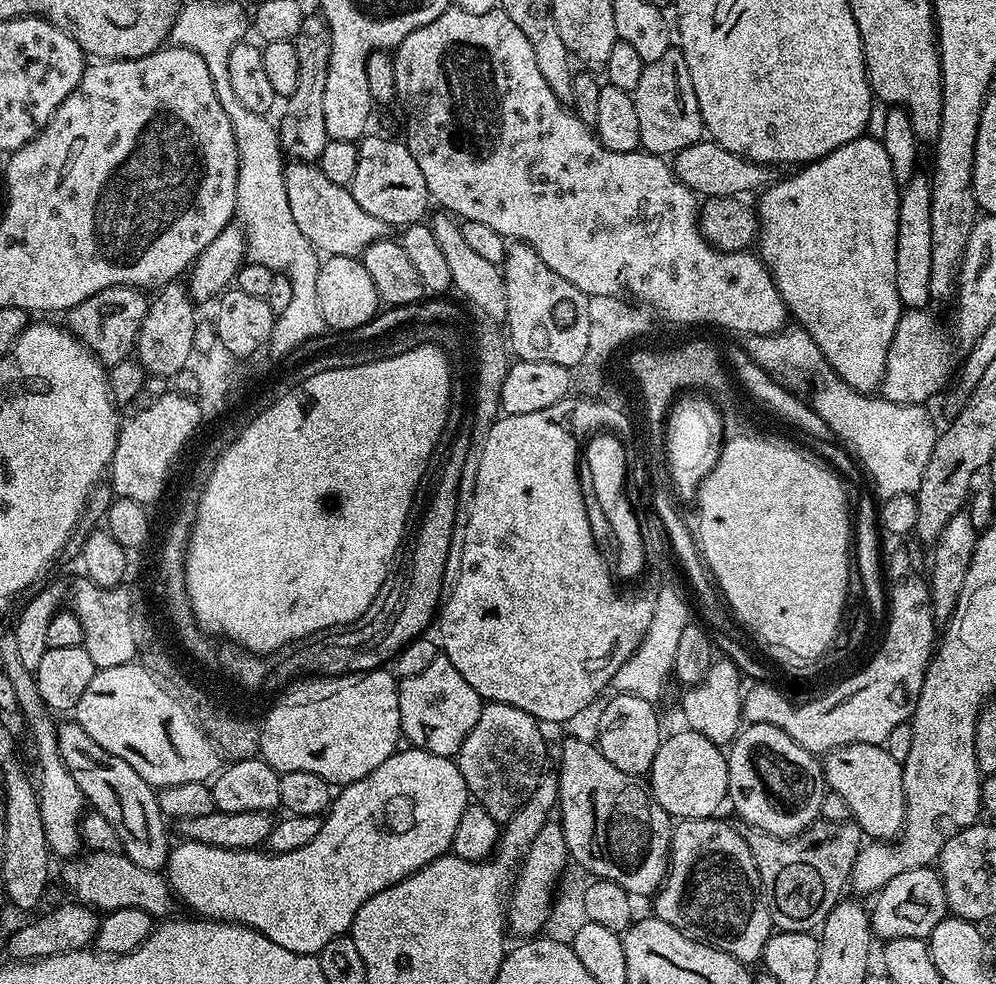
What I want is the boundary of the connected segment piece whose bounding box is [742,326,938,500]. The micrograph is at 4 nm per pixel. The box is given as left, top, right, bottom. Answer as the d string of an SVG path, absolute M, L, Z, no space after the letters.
M788 326L768 336L747 337L742 347L748 359L765 372L772 374L775 368L789 368L812 383L812 408L818 418L822 418L825 429L833 432L837 437L832 436L841 445L851 449L861 465L864 463L865 470L876 483L880 498L889 500L898 494L911 496L916 493L922 482L922 470L926 470L926 462L930 462L930 450L934 450L938 435L938 427L925 405L899 404L876 394L855 392L833 372L822 350L818 350L818 342L814 342L808 331L799 326Z

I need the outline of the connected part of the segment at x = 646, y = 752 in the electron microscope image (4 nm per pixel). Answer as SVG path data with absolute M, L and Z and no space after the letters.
M619 694L613 697L613 700L600 712L594 743L606 758L606 762L610 762L610 766L618 766L618 770L631 776L647 777L652 771L654 754L658 754L658 746L662 739L660 720L656 717L657 705L646 698Z

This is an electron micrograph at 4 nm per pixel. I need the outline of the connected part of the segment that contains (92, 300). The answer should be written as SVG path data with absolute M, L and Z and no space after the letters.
M130 286L107 288L86 298L86 302L78 302L78 306L68 309L66 327L100 359L101 364L111 366L133 355L149 303L149 297L139 288Z

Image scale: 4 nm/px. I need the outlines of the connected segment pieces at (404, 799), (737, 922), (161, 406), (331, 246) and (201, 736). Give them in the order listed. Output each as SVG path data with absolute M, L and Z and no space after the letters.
M421 748L405 749L393 752L378 770L370 770L366 778L343 785L321 819L318 834L306 846L273 854L251 848L226 850L206 846L206 842L181 839L180 845L169 851L166 865L166 879L175 899L196 912L192 914L197 917L241 924L262 933L270 942L278 942L278 946L286 946L286 950L294 950L294 954L316 956L330 938L343 936L351 929L362 902L402 882L452 847L454 830L458 830L458 821L470 803L459 763Z
M716 816L676 820L668 851L668 874L659 892L655 893L655 919L673 924L694 940L703 940L713 948L728 952L741 964L755 965L764 954L766 942L771 938L774 925L770 918L768 903L760 890L760 875L754 862L754 854L744 840L743 831L731 828Z
M164 392L153 404L148 404L137 416L125 419L114 446L110 465L110 487L119 498L130 498L145 506L152 503L164 492L168 471L180 456L184 443L202 424L202 408L180 392Z
M292 160L284 165L286 198L290 201L290 214L298 222L298 230L325 257L363 257L370 245L389 235L390 226L380 218L368 214L352 197L348 188L338 186L322 174L319 166L303 160Z
M139 662L110 666L96 671L90 686L78 698L74 720L103 750L128 762L156 790L178 786L182 782L208 782L219 771L218 752L208 741L209 733L180 705L177 697L162 690Z

